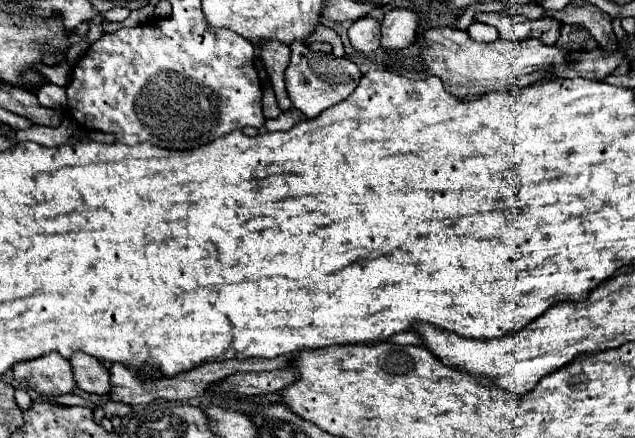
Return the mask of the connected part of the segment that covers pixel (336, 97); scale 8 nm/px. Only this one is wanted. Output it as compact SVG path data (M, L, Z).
M294 40L290 44L290 68L286 70L286 88L290 92L292 104L306 116L306 118L316 118L322 114L326 108L346 100L358 86L362 72L360 68L346 60L346 58L336 58L332 54L322 54L322 52L312 52L306 48L304 42Z

